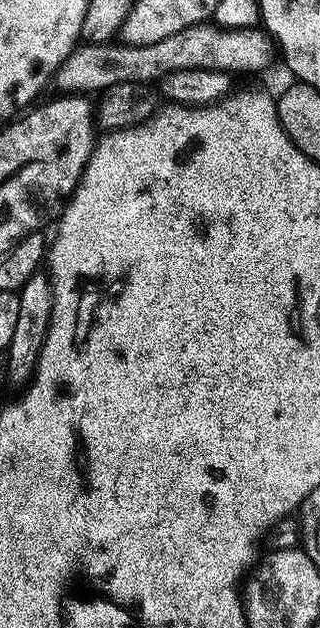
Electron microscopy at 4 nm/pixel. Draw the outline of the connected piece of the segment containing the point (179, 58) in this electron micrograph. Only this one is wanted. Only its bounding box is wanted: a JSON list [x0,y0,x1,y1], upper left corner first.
[55,22,275,96]

